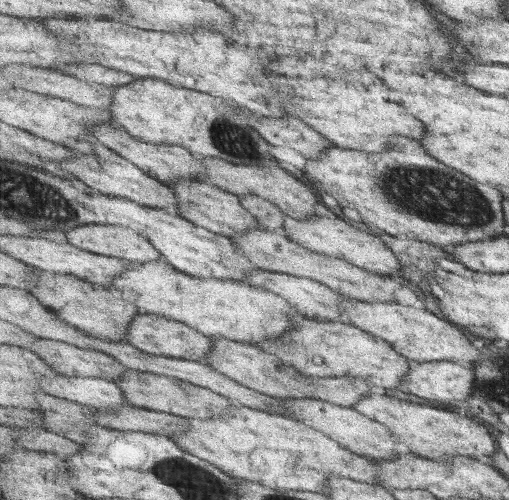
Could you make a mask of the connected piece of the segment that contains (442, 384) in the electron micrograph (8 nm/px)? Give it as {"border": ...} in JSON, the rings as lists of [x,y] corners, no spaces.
{"border":[[[415,361],[397,388],[427,400],[445,402],[447,407],[455,400],[471,398],[476,393],[475,389],[473,369],[451,361]]]}

